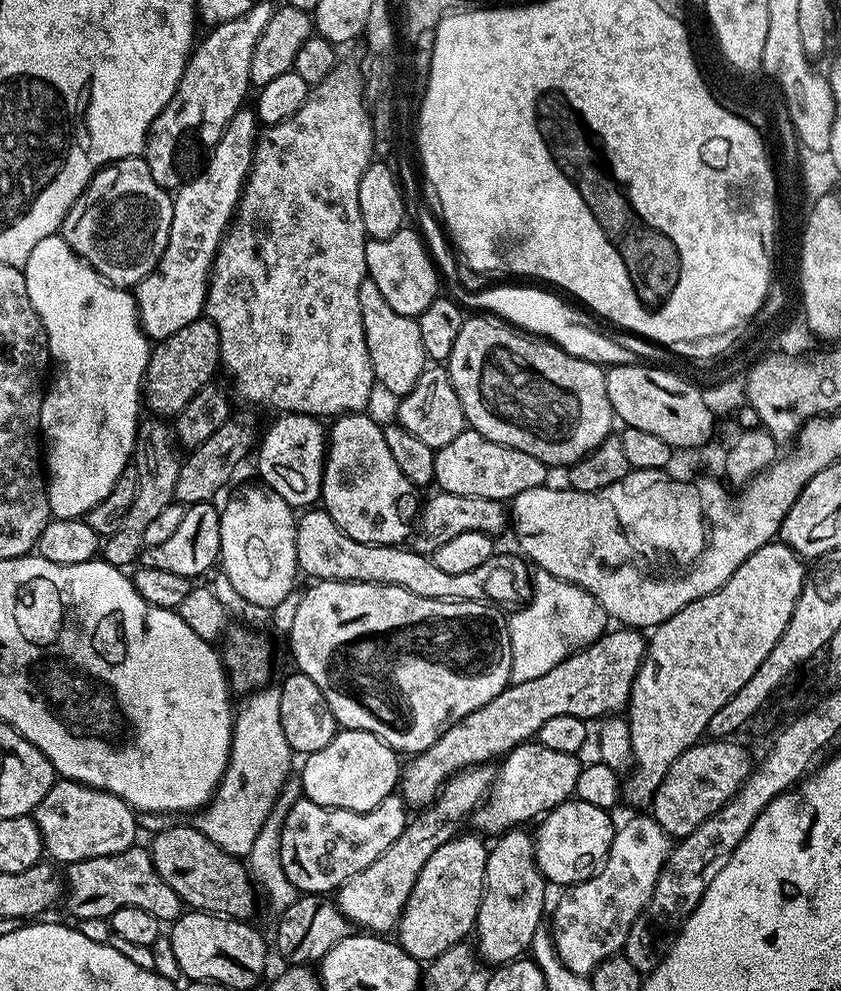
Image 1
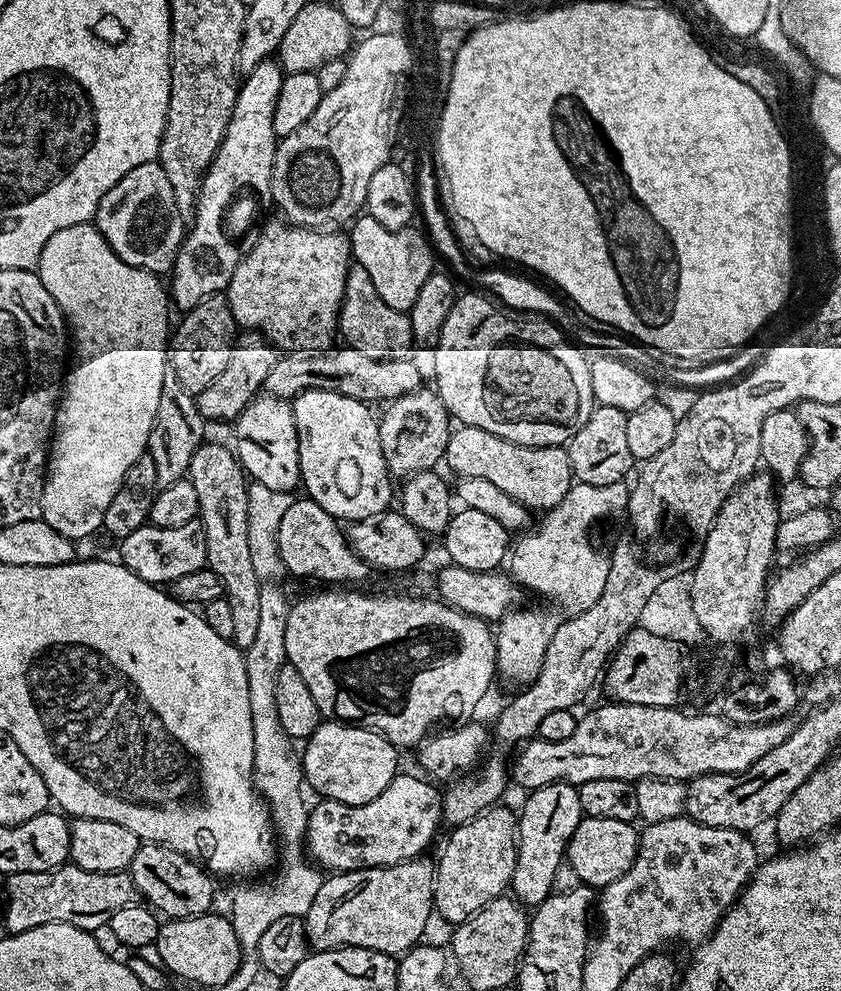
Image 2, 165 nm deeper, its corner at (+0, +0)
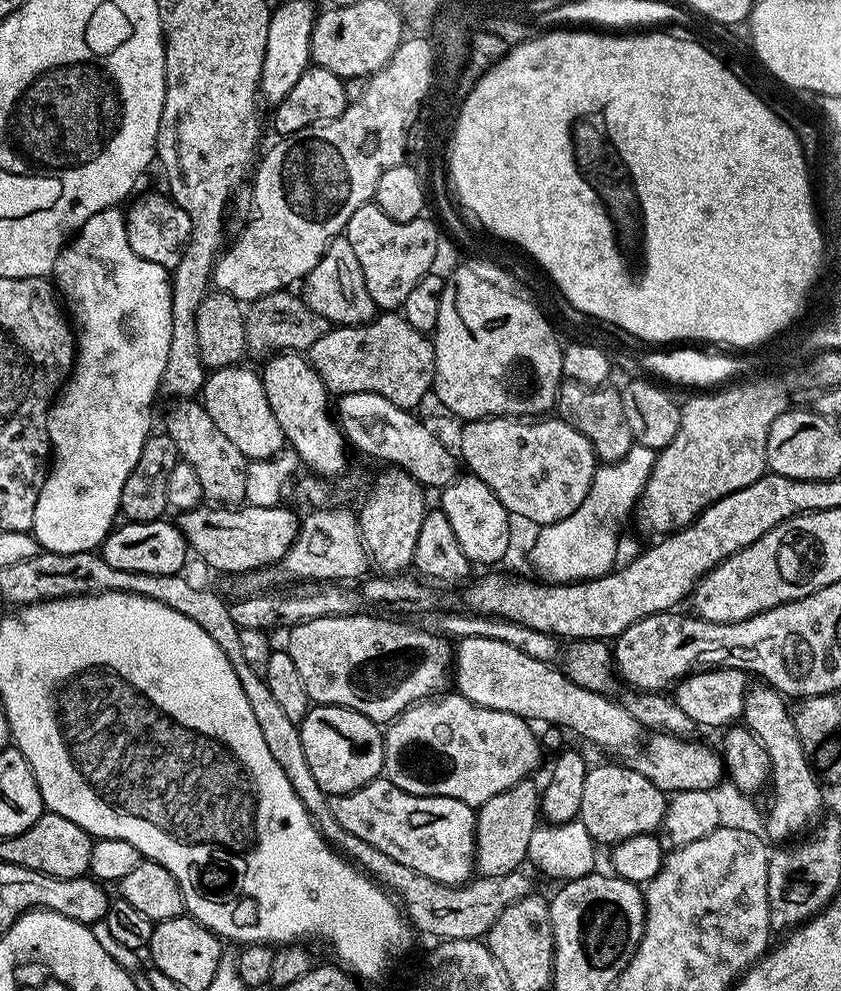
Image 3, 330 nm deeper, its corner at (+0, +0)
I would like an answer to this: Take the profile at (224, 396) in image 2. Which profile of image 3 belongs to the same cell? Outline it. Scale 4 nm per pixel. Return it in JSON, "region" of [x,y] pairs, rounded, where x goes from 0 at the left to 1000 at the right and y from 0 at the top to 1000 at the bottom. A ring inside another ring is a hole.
{"region":[[[347,293],[322,295],[312,301],[298,304],[290,316],[290,328],[293,329],[293,345],[295,346],[294,358],[296,360],[310,359],[310,361],[317,361],[331,355],[365,356],[366,351],[373,349],[373,345],[378,345],[378,341],[383,341],[383,337],[388,337],[392,330],[388,320],[369,313],[366,306],[353,296],[351,299]]]}

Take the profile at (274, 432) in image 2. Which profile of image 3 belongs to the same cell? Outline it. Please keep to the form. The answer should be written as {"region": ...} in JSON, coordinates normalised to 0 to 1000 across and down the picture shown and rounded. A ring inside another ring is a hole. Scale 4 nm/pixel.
{"region":[[[291,369],[258,371],[247,375],[247,384],[243,387],[240,407],[245,418],[259,426],[259,434],[288,454],[290,463],[298,466],[329,460],[339,451],[338,435],[326,418],[316,390],[308,374],[298,375]]]}

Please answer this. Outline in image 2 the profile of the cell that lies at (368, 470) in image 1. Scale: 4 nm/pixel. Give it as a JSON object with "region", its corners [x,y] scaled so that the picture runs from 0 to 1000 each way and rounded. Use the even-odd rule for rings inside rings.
{"region":[[[364,394],[346,405],[350,426],[354,434],[354,462],[357,463],[357,482],[365,504],[378,507],[400,525],[417,527],[440,523],[440,519],[463,516],[468,505],[468,481],[461,475],[459,462],[454,462],[454,446],[449,446],[452,425],[448,417],[441,416],[432,404],[422,404],[411,398],[392,394]]]}

